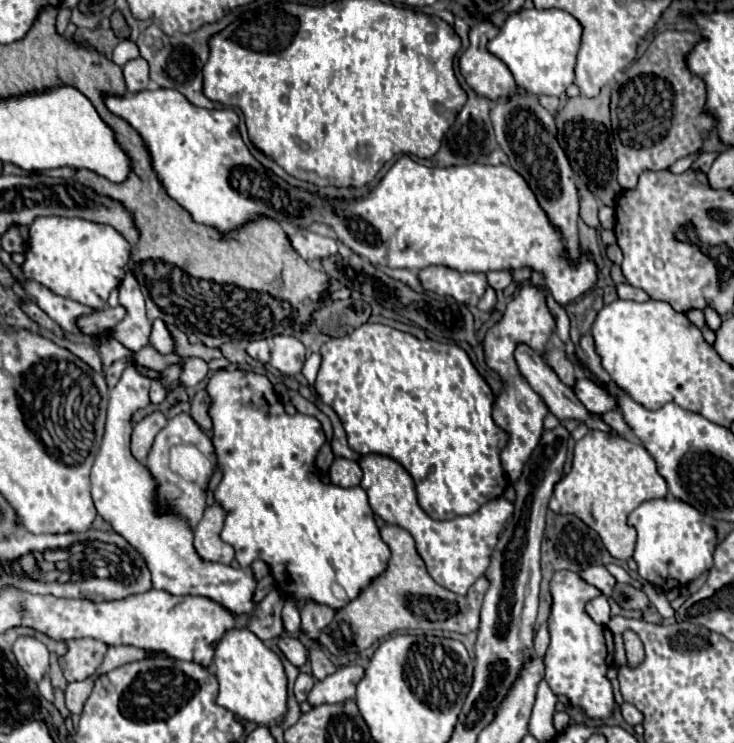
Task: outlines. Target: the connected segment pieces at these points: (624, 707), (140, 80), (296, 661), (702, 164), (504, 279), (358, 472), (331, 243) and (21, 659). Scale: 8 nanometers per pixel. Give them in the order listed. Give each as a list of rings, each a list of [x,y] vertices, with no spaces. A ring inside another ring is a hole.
[[[622,703],[620,705],[620,711],[622,711],[622,717],[624,717],[624,721],[626,723],[640,723],[642,721],[642,713],[634,707],[634,705],[630,705],[630,703]]]
[[[138,57],[128,61],[124,67],[124,81],[128,87],[128,93],[136,93],[136,91],[144,91],[148,87],[148,61]]]
[[[288,635],[280,637],[280,639],[278,639],[278,647],[280,647],[280,651],[286,655],[286,659],[288,659],[292,665],[296,665],[296,667],[302,667],[302,665],[308,661],[308,651],[306,651],[306,647],[304,647],[298,639],[294,639],[294,637],[288,637]]]
[[[710,151],[710,153],[702,153],[702,155],[694,161],[692,167],[694,167],[694,169],[700,169],[700,171],[708,171],[708,169],[712,167],[712,163],[716,161],[716,157],[718,157],[718,153],[712,153],[712,151]]]
[[[490,271],[490,273],[486,275],[486,279],[488,279],[488,285],[490,285],[496,293],[502,293],[502,291],[510,285],[510,281],[512,281],[510,273],[506,273],[506,271]]]
[[[336,457],[330,467],[330,481],[340,487],[354,487],[362,481],[362,469],[356,461]]]
[[[296,231],[294,235],[288,235],[292,247],[300,257],[306,261],[316,261],[324,259],[324,255],[334,255],[336,249],[336,239],[332,237],[322,237],[312,231]]]
[[[18,637],[12,651],[18,659],[18,665],[30,679],[40,681],[48,673],[48,649],[42,641],[34,637]]]

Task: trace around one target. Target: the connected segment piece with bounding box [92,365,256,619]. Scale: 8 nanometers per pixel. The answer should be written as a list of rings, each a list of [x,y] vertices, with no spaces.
[[[130,365],[122,373],[118,385],[110,391],[106,433],[92,467],[94,505],[98,509],[98,515],[102,515],[116,533],[128,539],[128,543],[132,543],[132,547],[136,547],[144,555],[152,571],[154,589],[164,589],[172,595],[202,595],[214,599],[216,603],[224,605],[244,619],[254,609],[252,593],[256,589],[256,579],[252,575],[252,569],[248,567],[244,571],[222,563],[204,563],[192,545],[192,529],[174,515],[156,515],[156,483],[150,471],[130,453],[130,417],[134,411],[150,403],[150,383],[150,377],[142,375],[136,365]]]

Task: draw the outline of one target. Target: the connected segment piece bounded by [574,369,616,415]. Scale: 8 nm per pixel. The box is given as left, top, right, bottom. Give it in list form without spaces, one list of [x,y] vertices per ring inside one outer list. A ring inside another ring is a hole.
[[[578,369],[576,371],[576,385],[574,385],[574,393],[576,397],[580,399],[580,403],[596,413],[596,415],[602,415],[604,411],[610,411],[610,409],[616,409],[616,401],[612,395],[608,395],[608,391],[600,385],[596,385],[594,381],[590,381],[588,377],[584,377],[584,373]]]

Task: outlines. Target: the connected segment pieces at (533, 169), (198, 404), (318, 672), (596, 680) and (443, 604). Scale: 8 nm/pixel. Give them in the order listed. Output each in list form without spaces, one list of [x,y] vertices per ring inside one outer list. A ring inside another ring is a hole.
[[[518,87],[514,95],[498,97],[494,101],[490,109],[490,119],[496,133],[496,141],[510,159],[510,167],[528,181],[530,189],[538,197],[538,203],[548,213],[548,219],[552,219],[552,223],[560,227],[570,247],[570,257],[576,259],[580,253],[580,241],[578,241],[578,229],[576,229],[578,191],[576,191],[574,171],[570,167],[570,161],[556,139],[558,127],[552,113],[540,105],[538,95]]]
[[[198,391],[192,401],[190,401],[190,415],[192,419],[204,429],[204,431],[210,431],[212,429],[212,421],[208,417],[208,405],[210,405],[210,399],[206,395],[206,391]]]
[[[310,649],[310,663],[312,663],[312,675],[318,681],[326,679],[328,675],[332,675],[336,671],[336,667],[330,663],[326,653],[320,649]]]
[[[556,571],[550,579],[550,595],[550,645],[544,659],[544,679],[556,695],[564,695],[570,699],[570,703],[580,705],[588,717],[606,719],[614,707],[612,685],[606,679],[606,671],[614,663],[614,641],[608,627],[594,623],[586,613],[586,603],[594,597],[600,597],[602,593],[596,591],[596,587],[584,583],[572,571]]]
[[[386,525],[380,529],[384,543],[390,547],[392,557],[384,575],[374,579],[368,589],[364,589],[348,607],[340,609],[334,615],[334,621],[320,635],[320,643],[332,655],[360,653],[374,645],[376,641],[406,629],[440,629],[454,633],[470,633],[478,629],[480,605],[488,583],[480,577],[466,595],[452,593],[440,587],[428,573],[424,559],[418,555],[416,543],[406,529],[396,525]],[[344,625],[344,629],[342,629]]]

